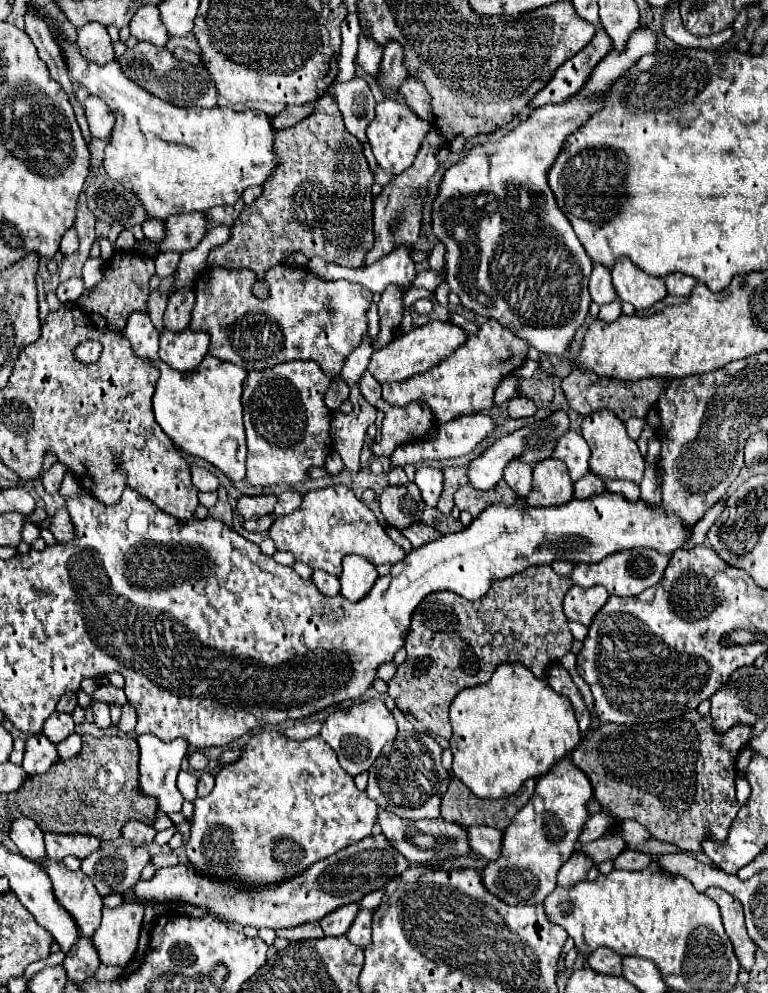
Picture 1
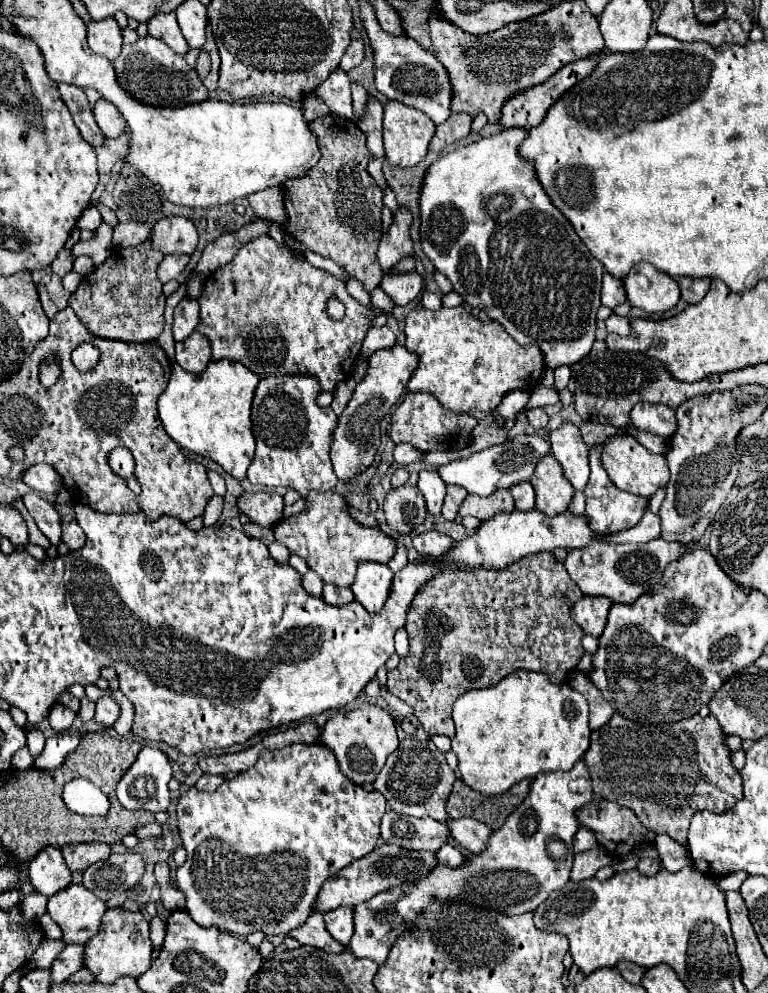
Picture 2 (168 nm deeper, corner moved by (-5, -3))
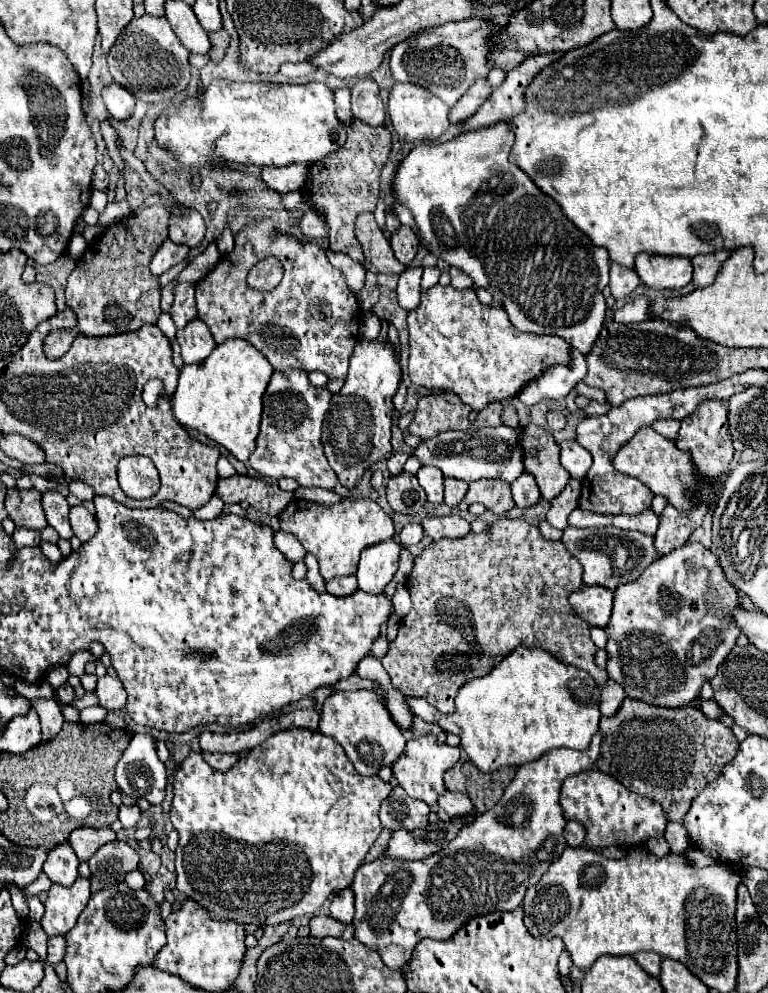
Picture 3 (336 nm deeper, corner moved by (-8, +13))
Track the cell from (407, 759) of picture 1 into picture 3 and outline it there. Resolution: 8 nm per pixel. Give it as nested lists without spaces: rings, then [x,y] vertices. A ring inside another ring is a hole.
[[[422,734],[422,736],[416,736],[406,742],[406,750],[392,764],[392,772],[398,780],[398,784],[408,792],[410,798],[418,798],[418,800],[424,800],[430,806],[434,806],[438,802],[438,798],[446,792],[444,772],[450,766],[454,766],[458,762],[458,758],[460,758],[458,748],[452,748],[448,744],[440,744],[434,734]]]

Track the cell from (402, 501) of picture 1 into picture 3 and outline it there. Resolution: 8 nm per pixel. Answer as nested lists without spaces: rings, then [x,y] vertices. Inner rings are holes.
[[[400,472],[398,476],[392,476],[386,486],[388,502],[394,512],[402,514],[418,514],[426,504],[426,492],[420,488],[414,474]]]

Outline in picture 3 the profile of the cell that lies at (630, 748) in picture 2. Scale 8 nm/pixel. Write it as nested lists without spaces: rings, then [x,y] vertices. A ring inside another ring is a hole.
[[[624,698],[618,712],[614,716],[606,716],[600,720],[602,734],[602,752],[596,760],[596,768],[620,784],[630,788],[632,792],[658,802],[664,810],[666,820],[682,822],[686,812],[690,810],[692,800],[710,784],[722,776],[722,768],[734,760],[740,744],[730,728],[726,728],[718,720],[710,720],[698,706],[682,706],[682,708],[658,708],[632,698]]]

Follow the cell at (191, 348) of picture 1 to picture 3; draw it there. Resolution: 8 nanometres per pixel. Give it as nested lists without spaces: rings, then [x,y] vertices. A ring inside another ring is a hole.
[[[198,318],[192,320],[190,324],[186,324],[186,328],[178,330],[176,340],[180,342],[184,364],[198,364],[198,362],[206,360],[216,346],[212,332]]]

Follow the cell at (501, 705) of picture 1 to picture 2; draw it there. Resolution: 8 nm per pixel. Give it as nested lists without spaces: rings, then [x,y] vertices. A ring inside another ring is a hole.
[[[517,670],[505,676],[499,684],[467,690],[453,706],[453,722],[457,734],[453,736],[453,752],[459,758],[459,772],[463,782],[483,794],[495,796],[507,792],[521,780],[533,780],[539,772],[571,770],[589,748],[589,708],[583,694],[569,688],[569,684],[551,684],[539,672]]]

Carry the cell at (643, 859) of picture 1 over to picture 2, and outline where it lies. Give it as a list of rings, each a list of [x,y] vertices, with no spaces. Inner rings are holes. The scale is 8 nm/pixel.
[[[641,858],[639,864],[637,864],[637,870],[641,874],[645,874],[645,876],[651,876],[651,874],[655,874],[655,872],[661,870],[661,864],[657,860],[651,860],[651,858]]]

